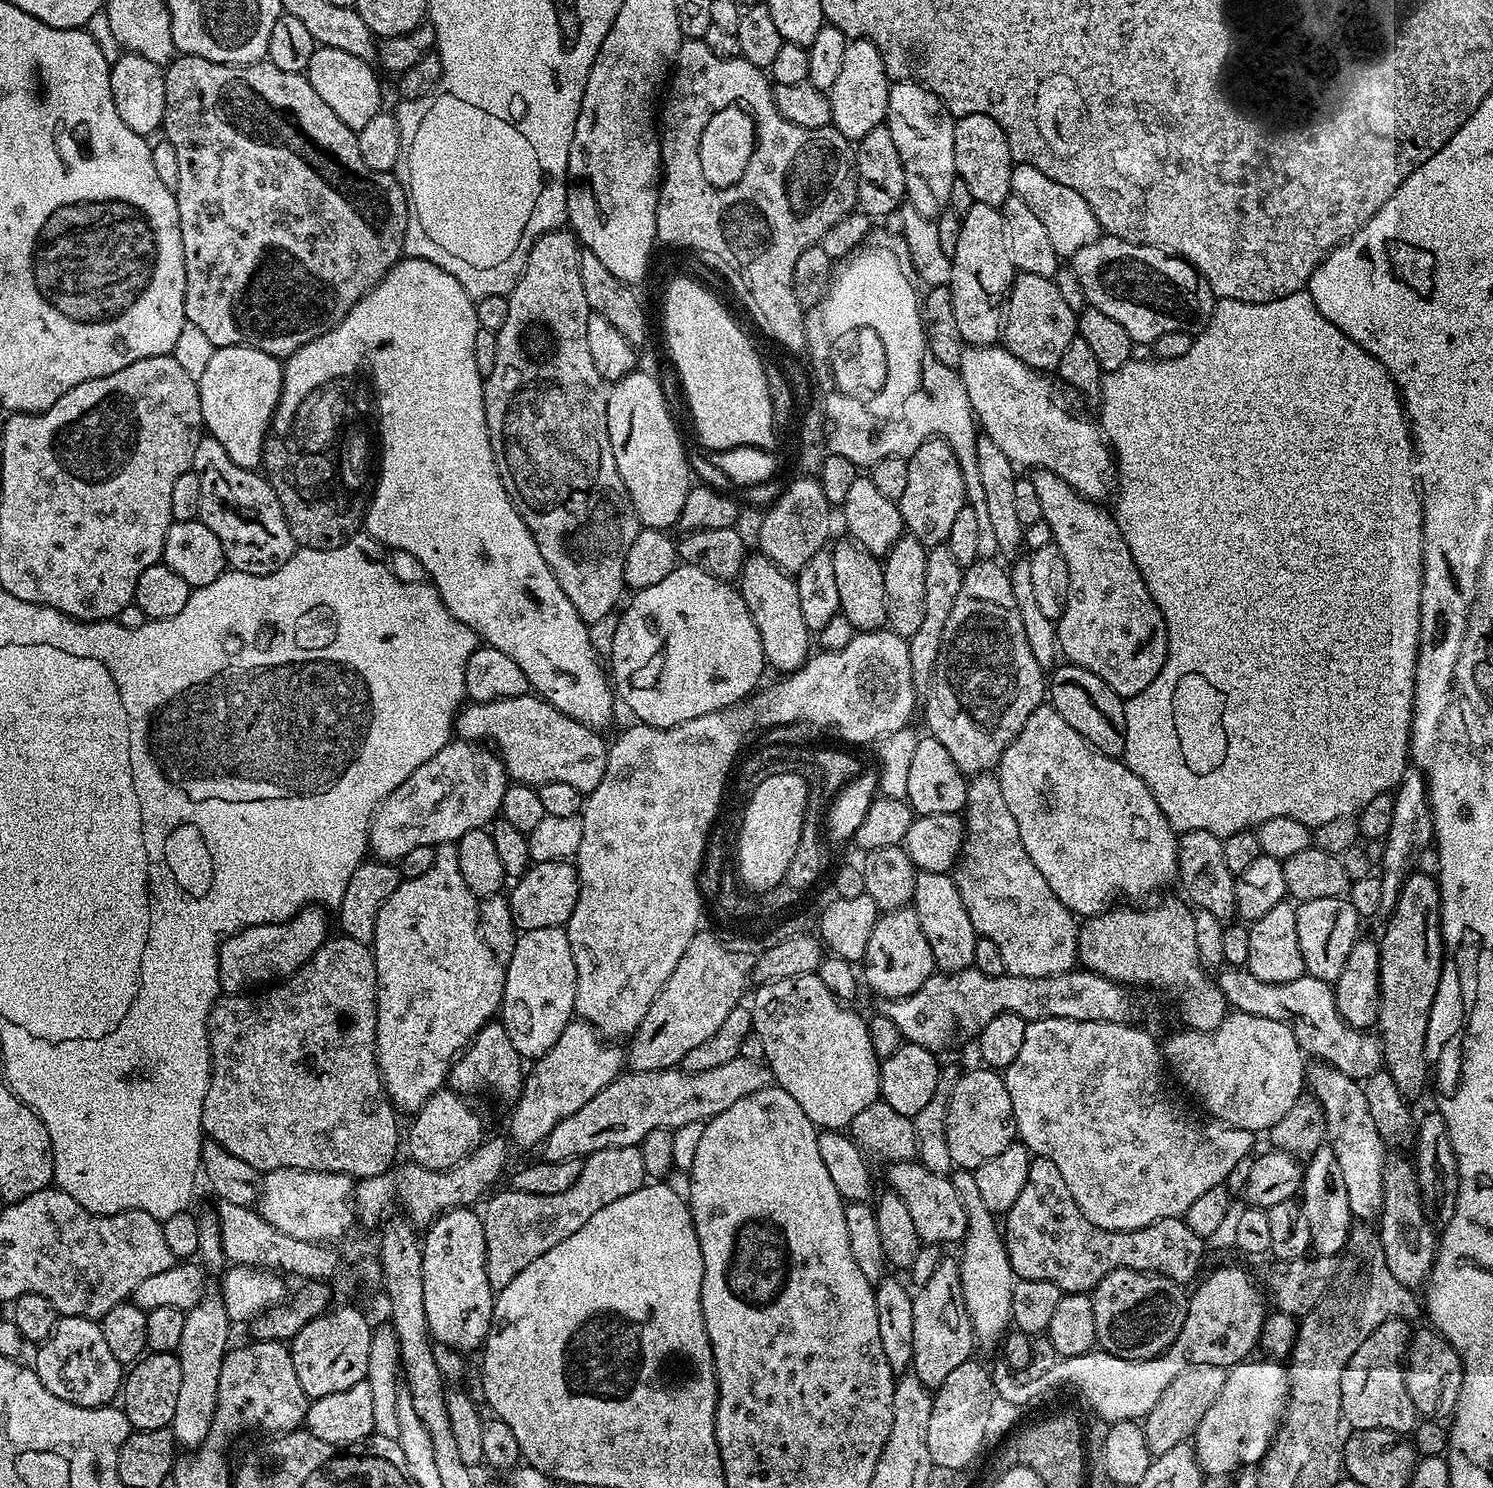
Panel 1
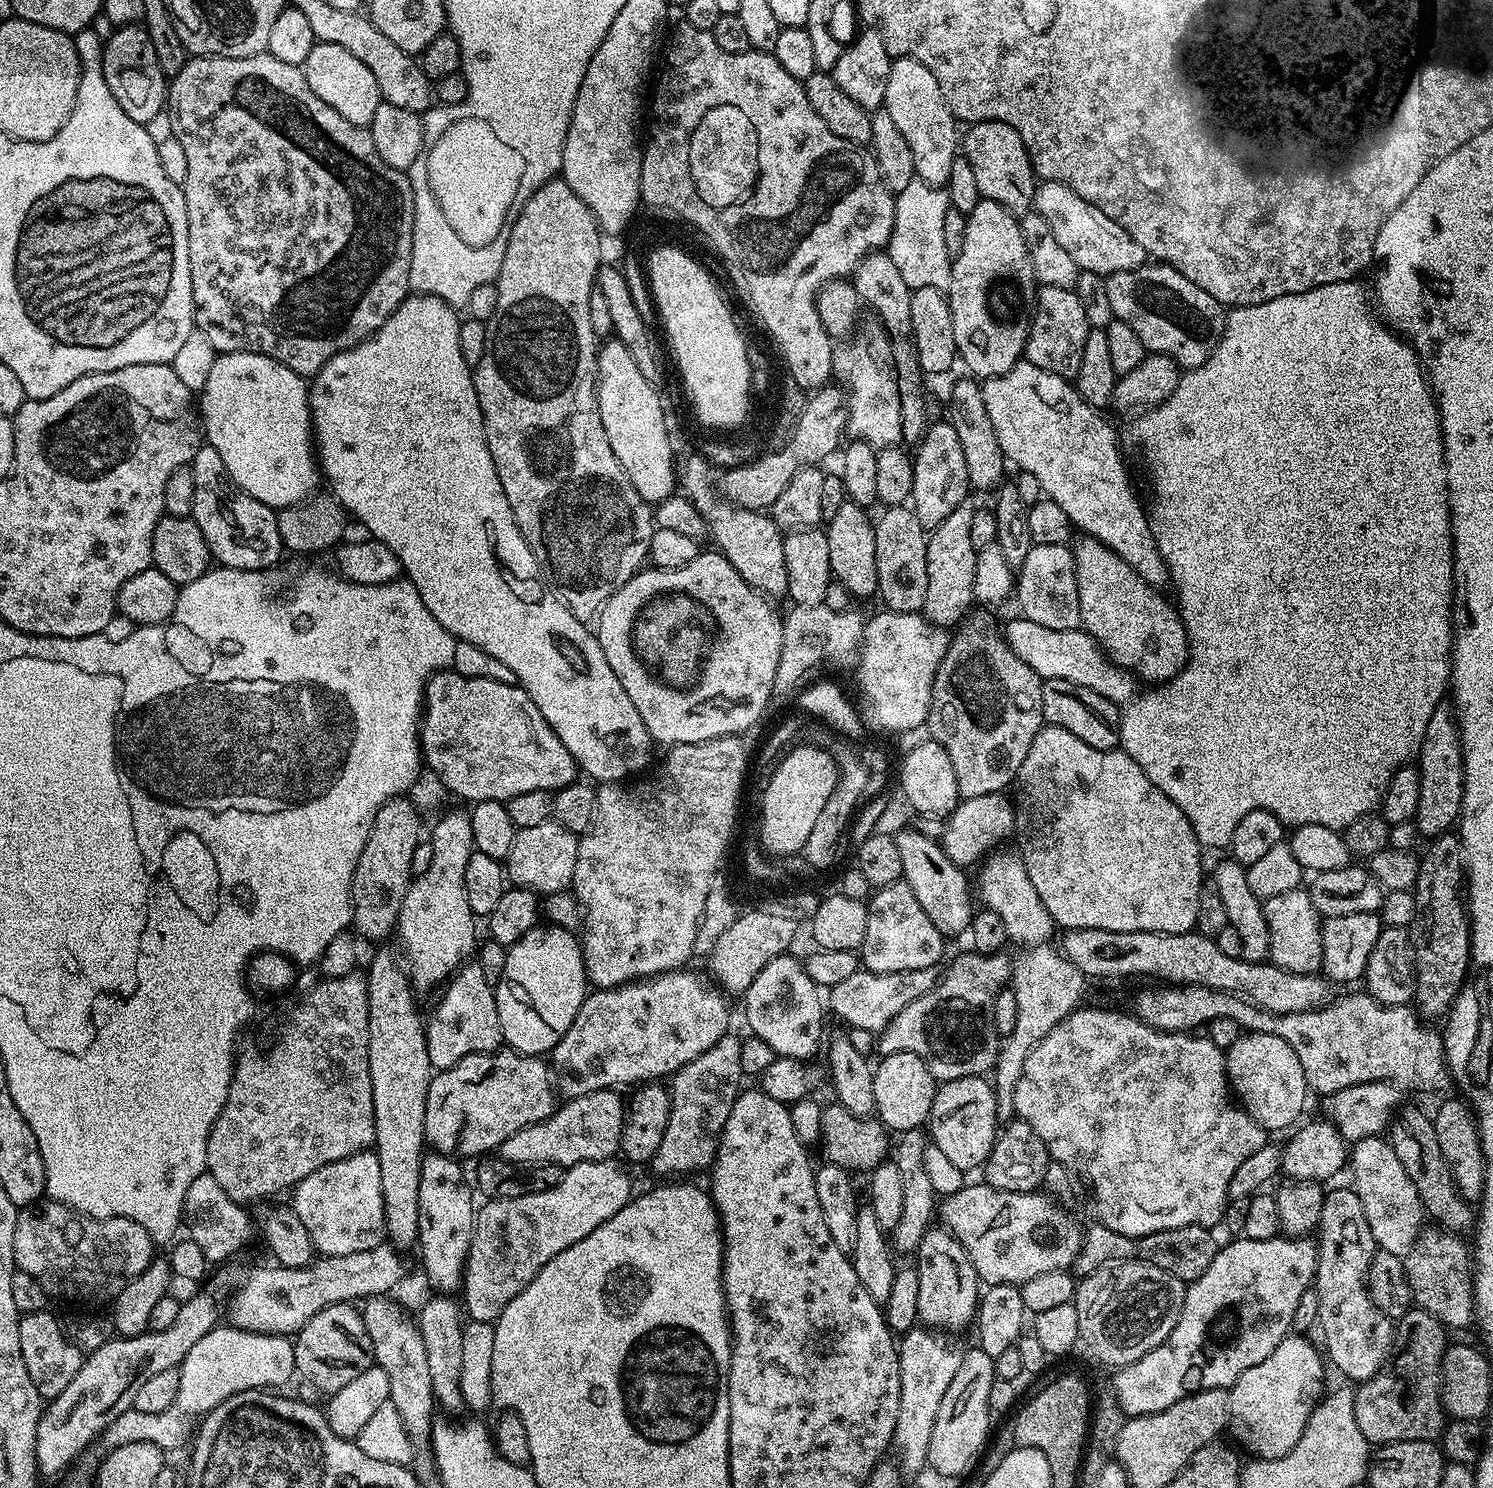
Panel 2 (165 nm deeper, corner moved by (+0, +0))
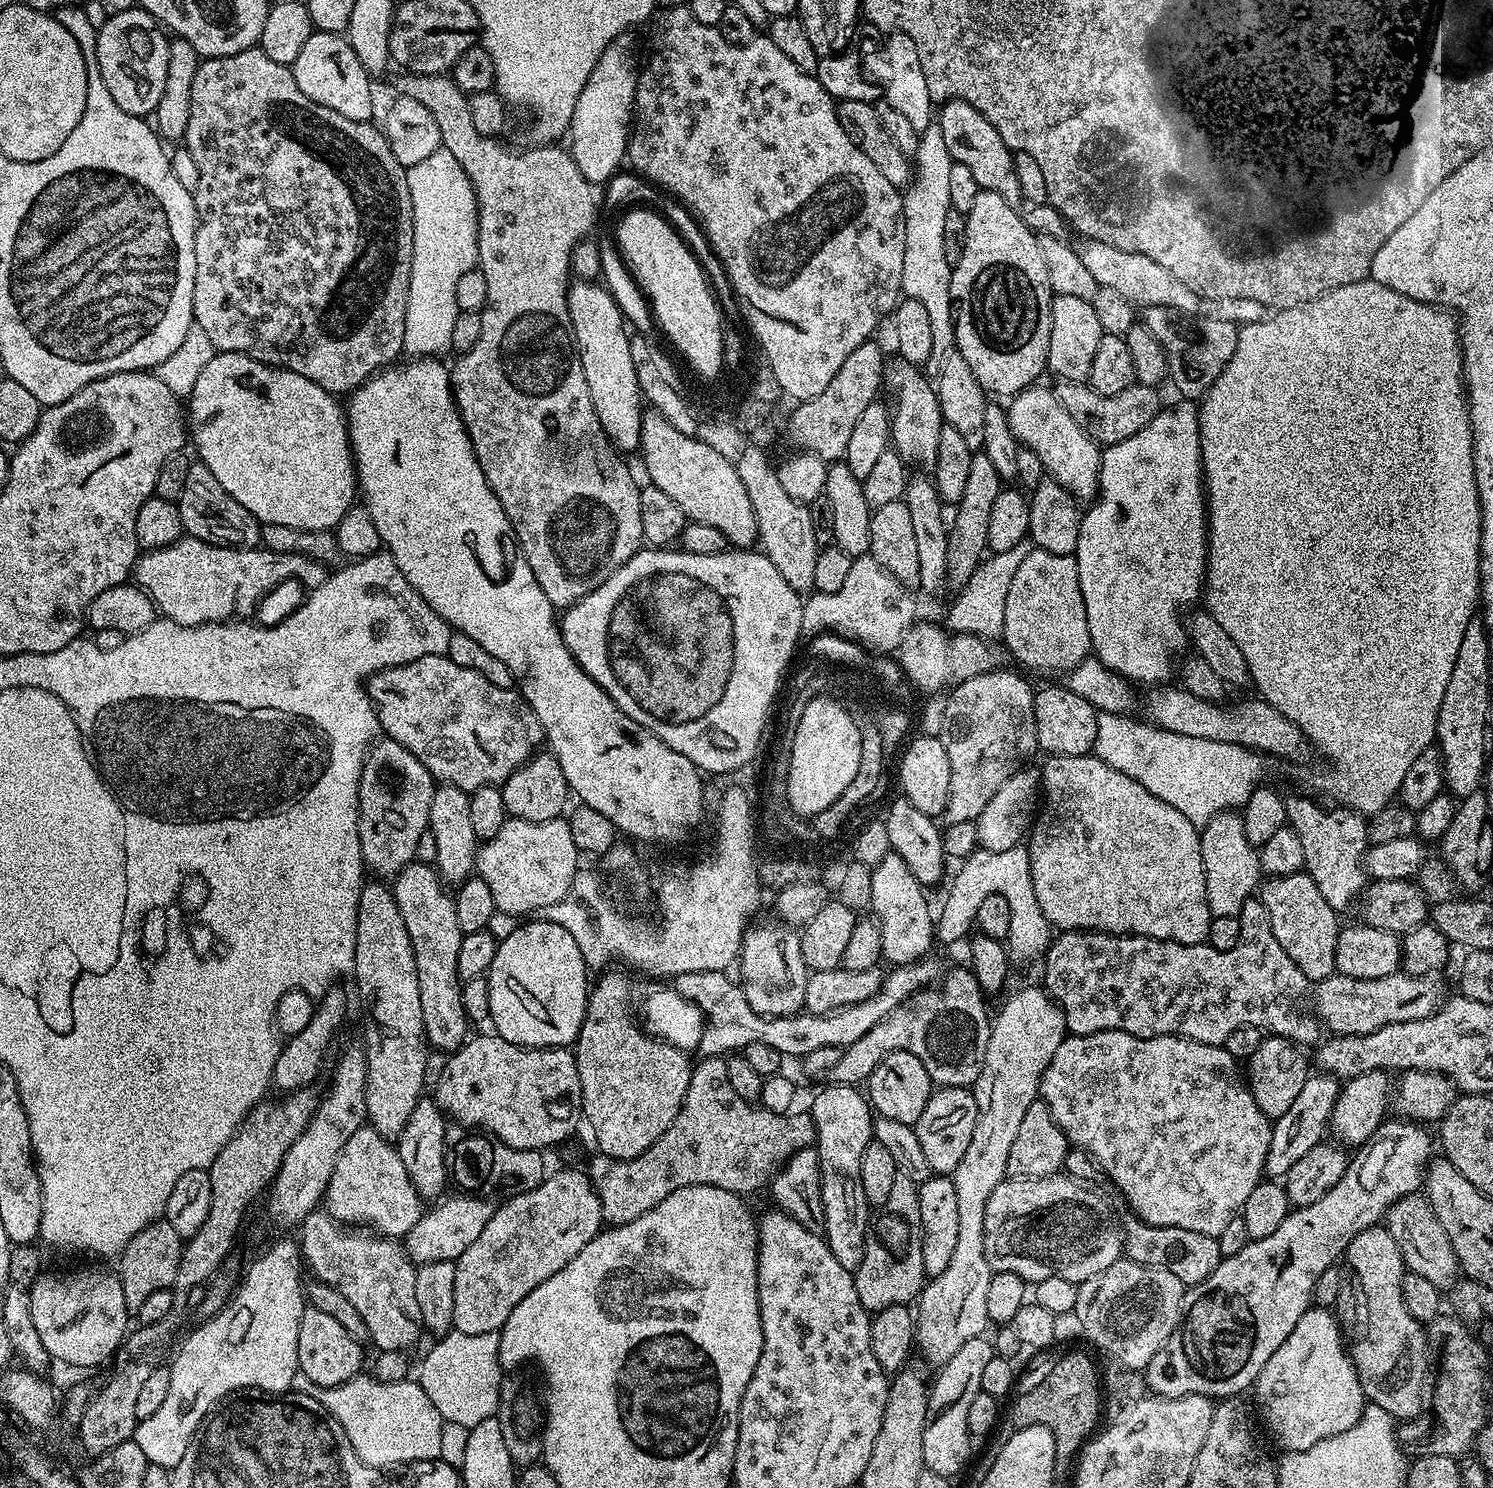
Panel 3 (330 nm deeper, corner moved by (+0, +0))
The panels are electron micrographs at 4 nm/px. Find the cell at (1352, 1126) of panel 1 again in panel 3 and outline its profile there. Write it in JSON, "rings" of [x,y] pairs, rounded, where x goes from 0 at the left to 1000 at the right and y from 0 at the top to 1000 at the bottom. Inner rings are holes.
{"rings":[[[944,802],[934,806],[929,813],[928,825],[934,835],[936,835],[936,840],[939,843],[942,854],[960,862],[960,864],[963,866],[972,866],[977,860],[974,837],[971,837],[971,832],[969,832],[969,827],[966,827],[963,819],[960,819],[960,813],[958,813],[956,807],[953,803]]]}

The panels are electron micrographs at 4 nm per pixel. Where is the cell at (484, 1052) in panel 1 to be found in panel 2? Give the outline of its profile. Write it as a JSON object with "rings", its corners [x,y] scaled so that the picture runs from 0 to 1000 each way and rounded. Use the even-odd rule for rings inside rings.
{"rings":[[[313,647],[305,651],[297,662],[297,670],[292,678],[285,683],[284,697],[290,718],[304,716],[318,707],[331,707],[338,702],[336,690],[334,687],[334,676],[330,662],[326,660],[321,647]]]}

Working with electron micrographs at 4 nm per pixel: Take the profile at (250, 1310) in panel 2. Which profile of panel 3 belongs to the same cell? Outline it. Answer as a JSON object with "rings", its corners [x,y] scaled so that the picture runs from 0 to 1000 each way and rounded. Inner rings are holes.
{"rings":[[[305,802],[295,806],[294,808],[285,814],[275,824],[275,827],[269,831],[271,841],[277,849],[281,851],[288,848],[305,848],[307,845],[323,829],[326,825],[326,821],[328,821],[331,814],[329,806],[315,802]],[[301,806],[301,806],[300,806]],[[293,811],[293,812],[292,812]]]}

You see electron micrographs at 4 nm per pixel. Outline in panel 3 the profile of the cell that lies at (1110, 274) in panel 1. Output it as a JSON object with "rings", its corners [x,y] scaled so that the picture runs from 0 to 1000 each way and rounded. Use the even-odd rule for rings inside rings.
{"rings":[[[770,206],[765,210],[765,217],[778,230],[778,235],[782,241],[782,253],[793,267],[804,267],[810,259],[818,251],[821,243],[827,238],[829,230],[829,218],[818,216],[810,212],[796,212],[788,207]]]}

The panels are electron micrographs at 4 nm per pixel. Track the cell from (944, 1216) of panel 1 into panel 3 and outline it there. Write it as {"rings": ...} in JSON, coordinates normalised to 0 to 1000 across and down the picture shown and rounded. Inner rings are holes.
{"rings":[[[708,789],[707,790],[699,790],[695,793],[681,793],[680,792],[673,792],[668,797],[666,797],[666,802],[660,808],[660,821],[659,822],[659,837],[660,837],[660,845],[665,855],[678,855],[685,859],[687,862],[693,862],[700,860],[704,858],[714,859],[719,864],[724,864],[726,861],[738,856],[741,851],[746,851],[747,847],[751,846],[753,840],[753,831],[751,823],[747,823],[747,820],[745,818],[745,812],[734,801],[731,801],[731,798],[727,797],[724,794],[718,792],[715,789]]]}

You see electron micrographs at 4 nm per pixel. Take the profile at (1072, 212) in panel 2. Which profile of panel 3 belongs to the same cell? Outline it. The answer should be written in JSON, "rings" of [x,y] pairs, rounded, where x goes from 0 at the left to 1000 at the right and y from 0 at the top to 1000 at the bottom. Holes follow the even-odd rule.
{"rings":[[[727,161],[726,165],[723,165],[722,169],[727,181],[733,186],[734,192],[743,195],[749,195],[749,198],[752,198],[754,201],[758,202],[762,206],[770,207],[770,206],[781,206],[782,207],[788,207],[796,212],[810,212],[818,216],[824,216],[829,219],[839,218],[847,214],[848,208],[845,203],[839,203],[838,200],[808,200],[803,199],[797,192],[792,192],[773,173],[768,173],[765,171],[760,171],[754,168],[749,168],[746,165],[741,165],[735,161]]]}

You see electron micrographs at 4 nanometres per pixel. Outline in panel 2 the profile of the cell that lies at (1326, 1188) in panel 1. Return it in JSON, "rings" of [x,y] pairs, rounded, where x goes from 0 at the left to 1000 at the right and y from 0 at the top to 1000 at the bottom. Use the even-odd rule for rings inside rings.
{"rings":[[[902,798],[889,802],[881,837],[881,859],[880,867],[884,873],[883,894],[887,894],[889,913],[903,927],[913,929],[930,916],[933,911],[934,887],[920,875],[916,870],[916,851],[922,841],[920,829],[918,829],[912,808],[908,800]]]}

